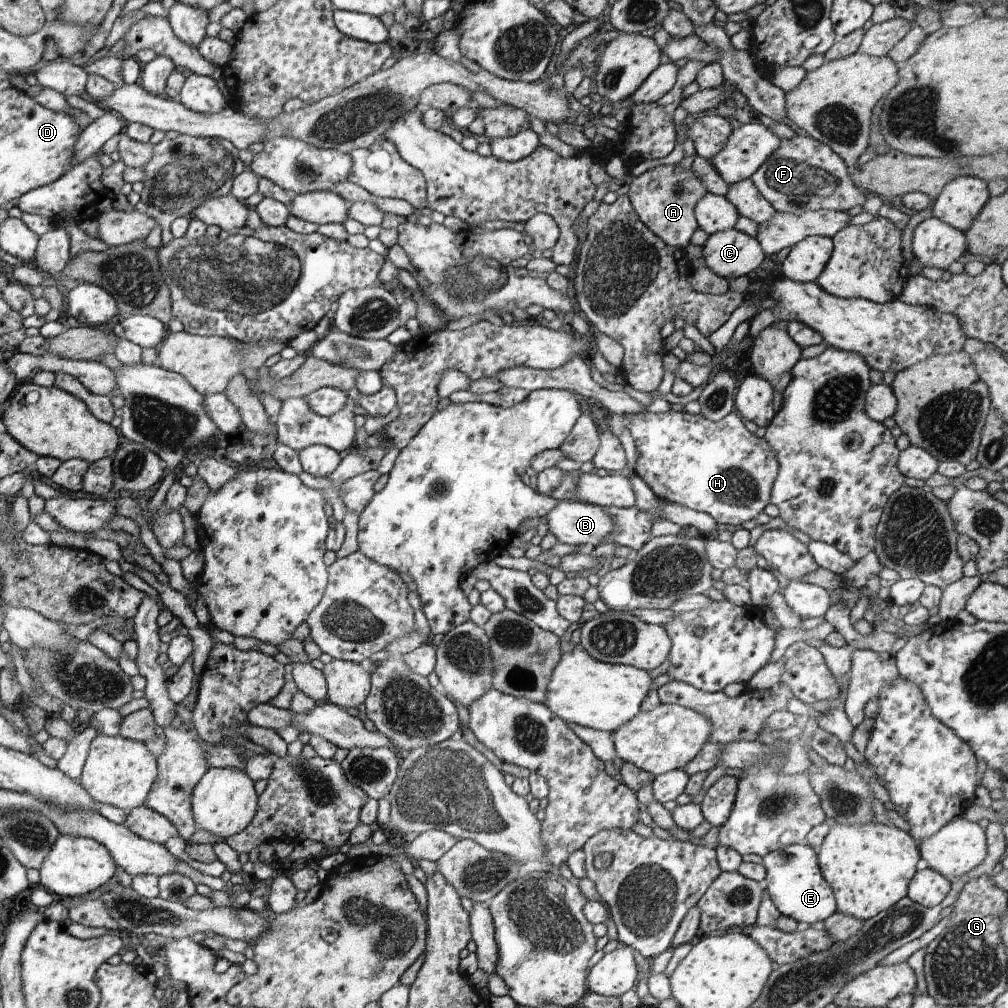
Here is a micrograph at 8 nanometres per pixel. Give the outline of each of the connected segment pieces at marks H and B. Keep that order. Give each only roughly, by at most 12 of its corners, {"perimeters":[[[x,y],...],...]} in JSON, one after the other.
{"perimeters":[[[731,412],[625,418],[657,498],[742,526],[778,460]],[[558,501],[544,518],[558,543],[614,543],[599,505]]]}

